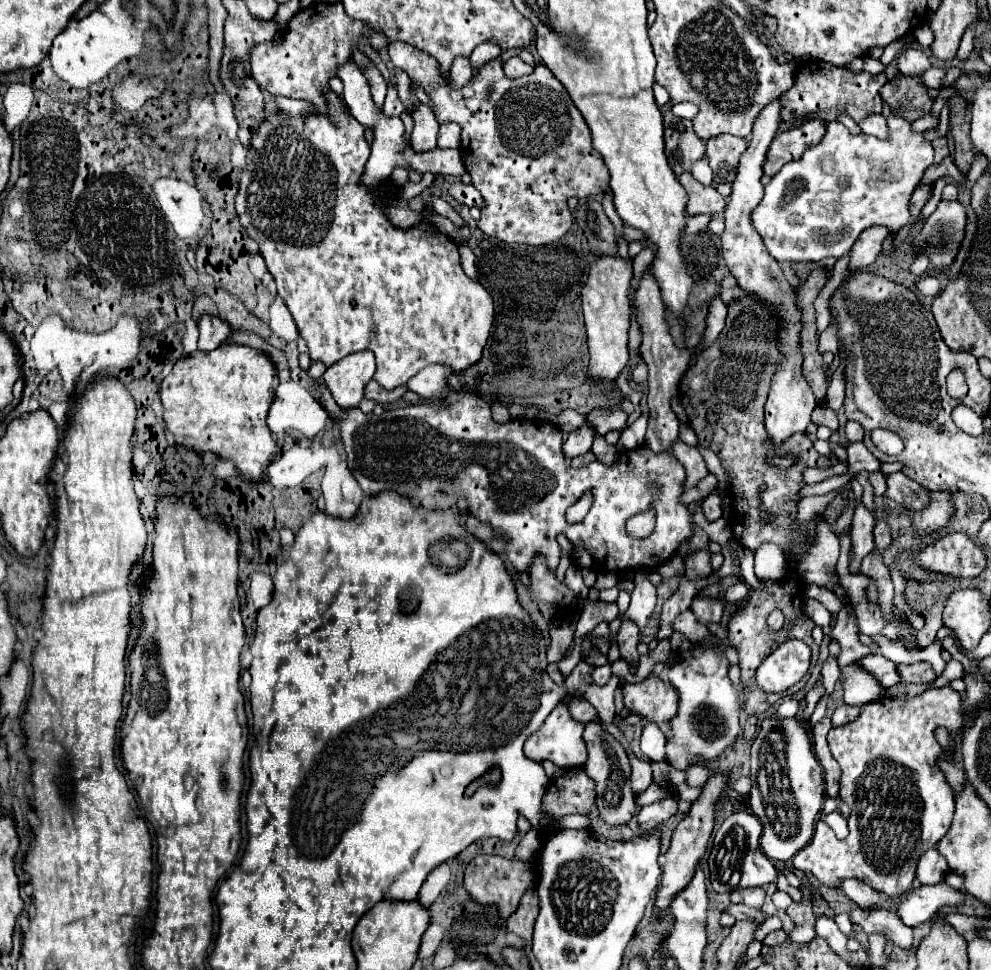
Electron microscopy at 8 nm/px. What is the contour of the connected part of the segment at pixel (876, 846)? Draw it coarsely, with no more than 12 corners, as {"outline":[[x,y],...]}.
{"outline":[[951,688],[831,728],[849,836],[819,819],[793,866],[889,896],[949,830],[935,726]]}

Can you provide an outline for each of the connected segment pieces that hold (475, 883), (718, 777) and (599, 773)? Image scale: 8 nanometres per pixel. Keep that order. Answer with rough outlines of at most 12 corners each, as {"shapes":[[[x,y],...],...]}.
{"shapes":[[[479,854],[463,886],[501,918],[539,878],[537,862]],[[713,774],[673,832],[657,908],[689,884],[727,774]],[[599,720],[585,724],[597,808],[609,824],[635,814],[631,764]]]}

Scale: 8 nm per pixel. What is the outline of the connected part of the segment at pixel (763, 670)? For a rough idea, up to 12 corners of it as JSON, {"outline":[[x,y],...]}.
{"outline":[[787,640],[757,669],[767,693],[787,690],[809,668],[811,650]]}

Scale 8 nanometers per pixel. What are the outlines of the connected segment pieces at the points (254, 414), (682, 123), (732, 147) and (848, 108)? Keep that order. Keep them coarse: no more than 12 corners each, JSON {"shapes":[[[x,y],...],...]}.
{"shapes":[[[239,344],[161,382],[175,442],[261,482],[279,376]],[[667,112],[665,154],[675,176],[691,172],[705,144],[691,120]],[[715,136],[707,158],[715,182],[733,182],[747,140]],[[803,62],[781,116],[881,114],[881,74]]]}

